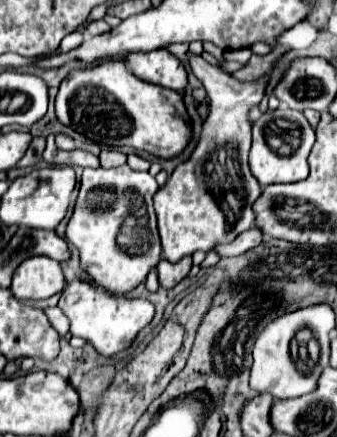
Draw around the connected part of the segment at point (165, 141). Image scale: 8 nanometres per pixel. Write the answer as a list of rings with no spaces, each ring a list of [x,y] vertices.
[[[103,61],[95,67],[71,71],[59,87],[55,99],[57,119],[89,141],[111,147],[133,147],[149,151],[161,159],[175,157],[191,139],[191,125],[185,119],[183,95],[161,85],[141,81],[129,73],[125,61]]]

